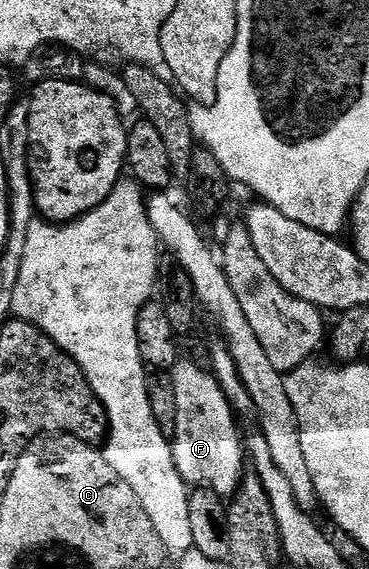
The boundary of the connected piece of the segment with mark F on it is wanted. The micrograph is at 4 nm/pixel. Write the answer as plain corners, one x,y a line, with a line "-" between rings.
177,360
174,368
170,371
173,385
175,402
177,404
174,435
170,440
172,454
174,455
174,467
178,467
178,475
189,487
199,487
209,490
221,499
228,499
235,494
240,486
240,479
246,472
246,449
242,444
242,433
236,430
238,418
233,413
222,387
207,368
195,365
192,361

